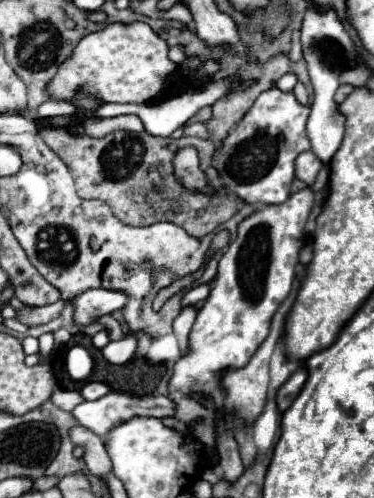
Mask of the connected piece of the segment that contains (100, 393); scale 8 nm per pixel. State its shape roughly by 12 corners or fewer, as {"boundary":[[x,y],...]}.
{"boundary":[[87,382],[79,390],[83,400],[103,398],[109,388]]}

